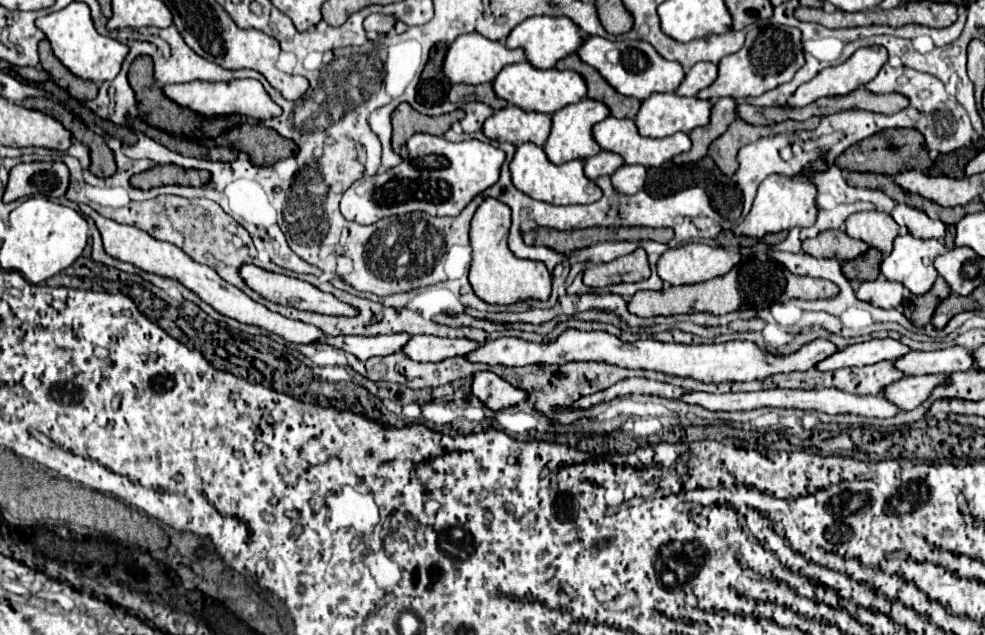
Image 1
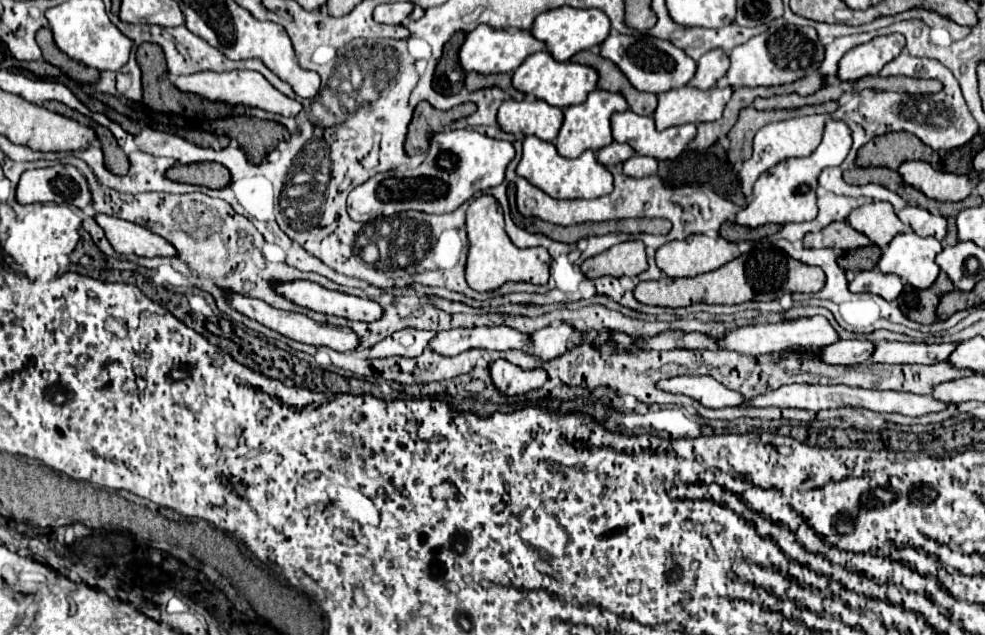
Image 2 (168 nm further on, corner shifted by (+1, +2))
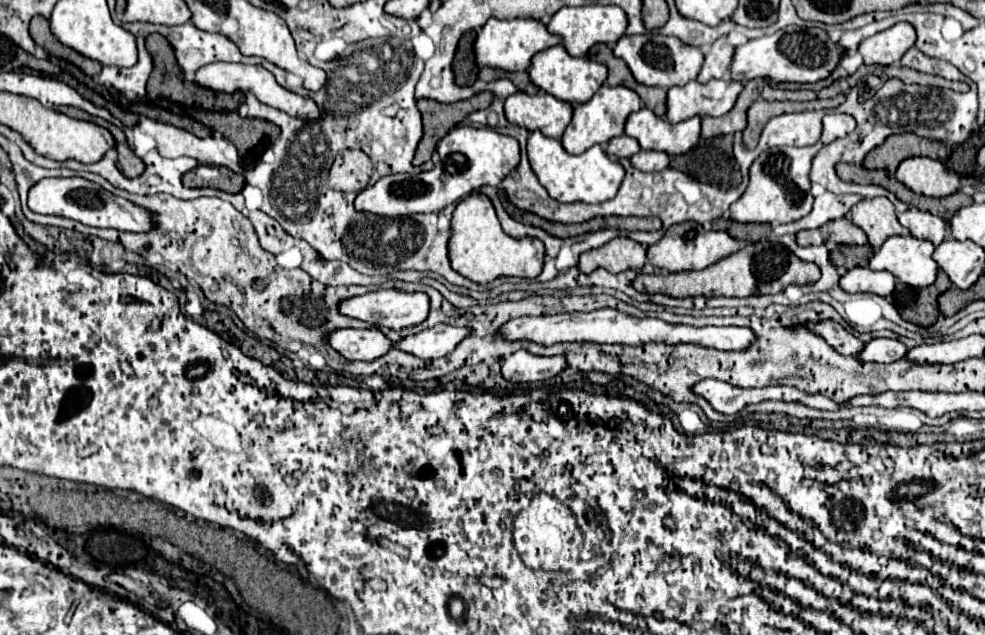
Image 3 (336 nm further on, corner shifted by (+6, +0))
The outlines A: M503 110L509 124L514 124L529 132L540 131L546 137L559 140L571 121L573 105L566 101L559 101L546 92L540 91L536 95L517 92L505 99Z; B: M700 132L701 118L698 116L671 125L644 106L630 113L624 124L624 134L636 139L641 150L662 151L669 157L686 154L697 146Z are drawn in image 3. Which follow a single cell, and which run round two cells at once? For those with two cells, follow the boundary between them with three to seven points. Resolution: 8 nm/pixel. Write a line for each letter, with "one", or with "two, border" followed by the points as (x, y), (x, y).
A: one
B: one

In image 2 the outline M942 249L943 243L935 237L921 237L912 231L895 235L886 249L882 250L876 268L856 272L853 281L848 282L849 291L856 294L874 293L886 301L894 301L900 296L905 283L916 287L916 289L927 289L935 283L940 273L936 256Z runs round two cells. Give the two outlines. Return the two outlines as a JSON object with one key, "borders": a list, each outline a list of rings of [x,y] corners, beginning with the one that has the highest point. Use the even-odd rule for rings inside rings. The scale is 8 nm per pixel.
{"borders":[[[[912,231],[900,233],[893,237],[885,250],[882,250],[877,267],[883,273],[894,273],[900,277],[902,282],[916,287],[916,289],[927,289],[935,283],[940,273],[936,256],[942,249],[943,243],[935,237],[921,237]]],[[[876,267],[856,272],[853,281],[848,282],[848,288],[851,293],[874,293],[886,301],[894,301],[900,296],[904,284],[899,276],[894,273],[883,273]]]]}

